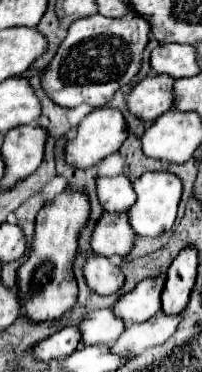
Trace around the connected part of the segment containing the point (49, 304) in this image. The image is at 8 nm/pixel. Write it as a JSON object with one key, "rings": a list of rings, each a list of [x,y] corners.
{"rings":[[[63,191],[51,205],[45,205],[35,223],[35,235],[27,261],[17,269],[17,287],[21,313],[29,323],[55,321],[77,303],[77,283],[71,275],[71,263],[77,253],[77,237],[89,219],[89,201],[79,191]]]}

